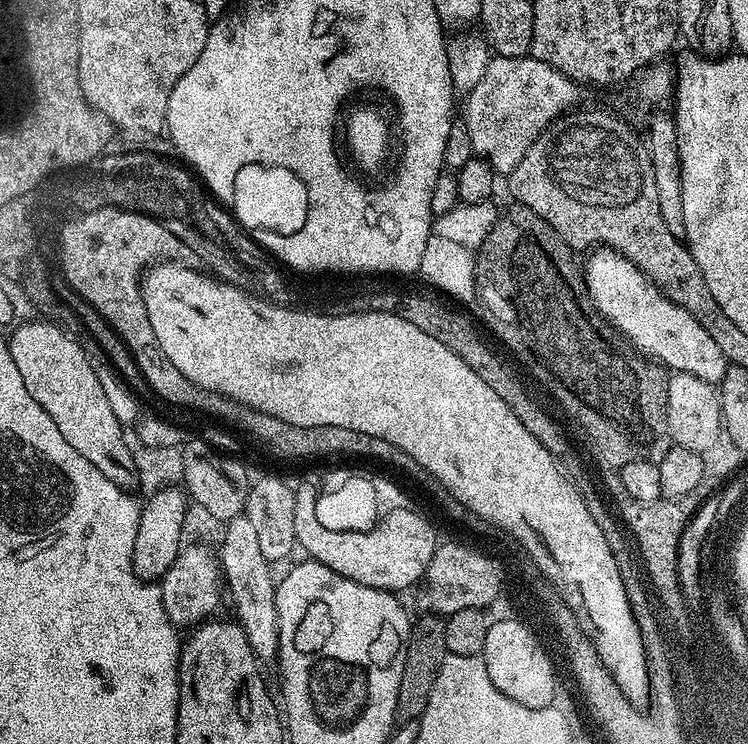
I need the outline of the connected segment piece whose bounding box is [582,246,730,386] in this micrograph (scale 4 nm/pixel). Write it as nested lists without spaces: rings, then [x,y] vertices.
[[[600,246],[589,256],[592,257],[586,262],[583,261],[582,264],[584,283],[588,285],[588,298],[595,305],[597,312],[621,336],[631,341],[645,357],[663,364],[665,369],[672,372],[694,374],[705,380],[707,384],[719,385],[720,379],[723,378],[726,370],[730,367],[728,359],[724,357],[722,350],[718,350],[714,338],[710,338],[710,334],[706,334],[706,330],[702,330],[702,326],[698,326],[698,318],[694,318],[694,314],[682,310],[682,306],[674,303],[638,265],[630,262],[630,258],[626,258],[620,252],[615,252],[613,248]]]

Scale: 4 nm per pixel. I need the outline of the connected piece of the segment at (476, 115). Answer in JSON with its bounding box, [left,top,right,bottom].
[462,54,578,178]

